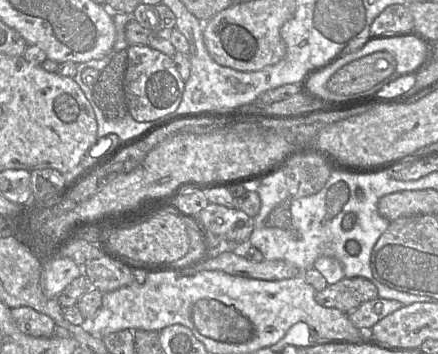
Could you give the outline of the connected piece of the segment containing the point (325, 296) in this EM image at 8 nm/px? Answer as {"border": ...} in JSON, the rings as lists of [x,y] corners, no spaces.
{"border":[[[344,277],[334,284],[328,284],[325,289],[315,294],[315,300],[319,305],[336,308],[345,314],[377,297],[376,287],[364,277]]]}

